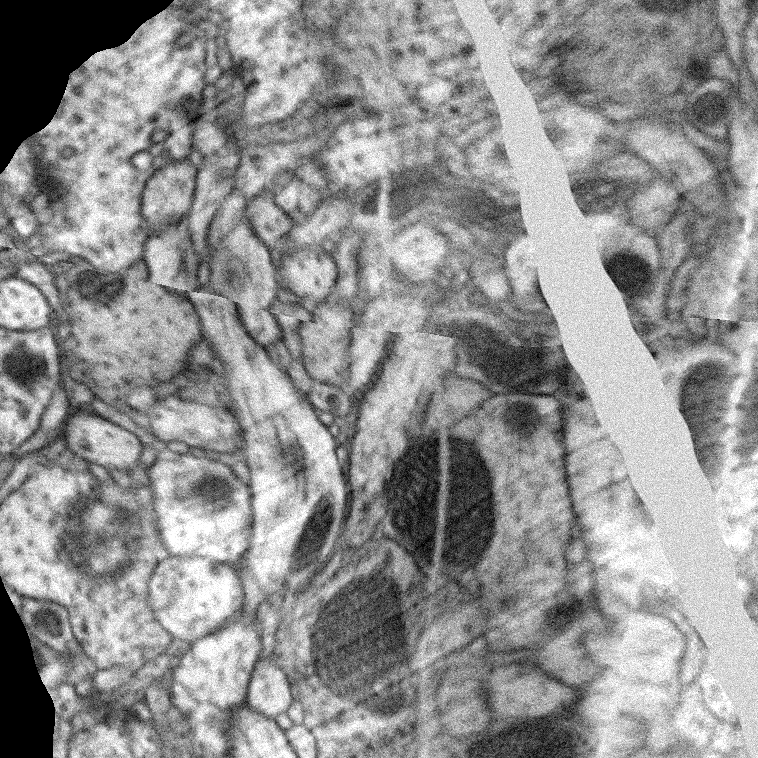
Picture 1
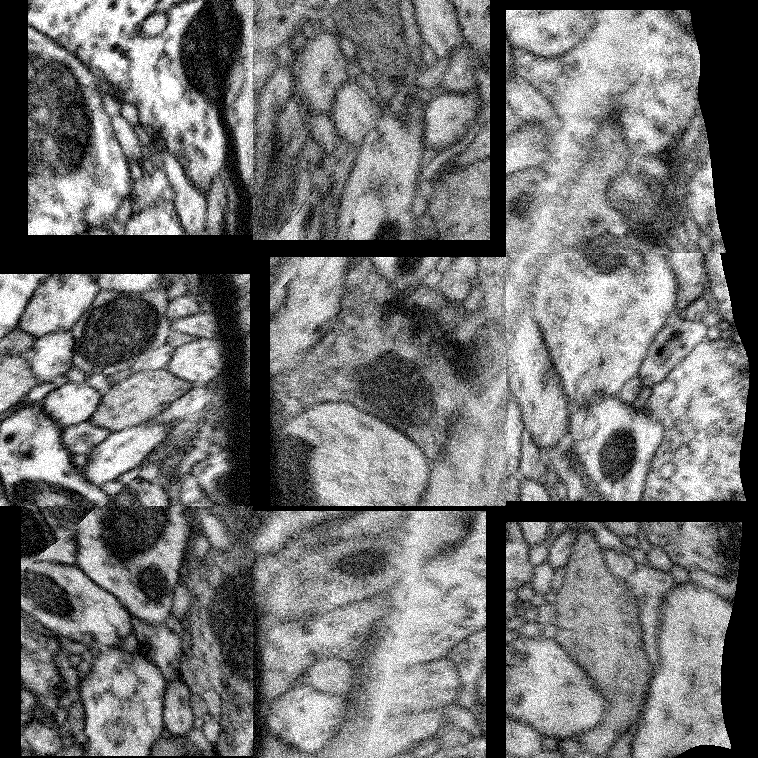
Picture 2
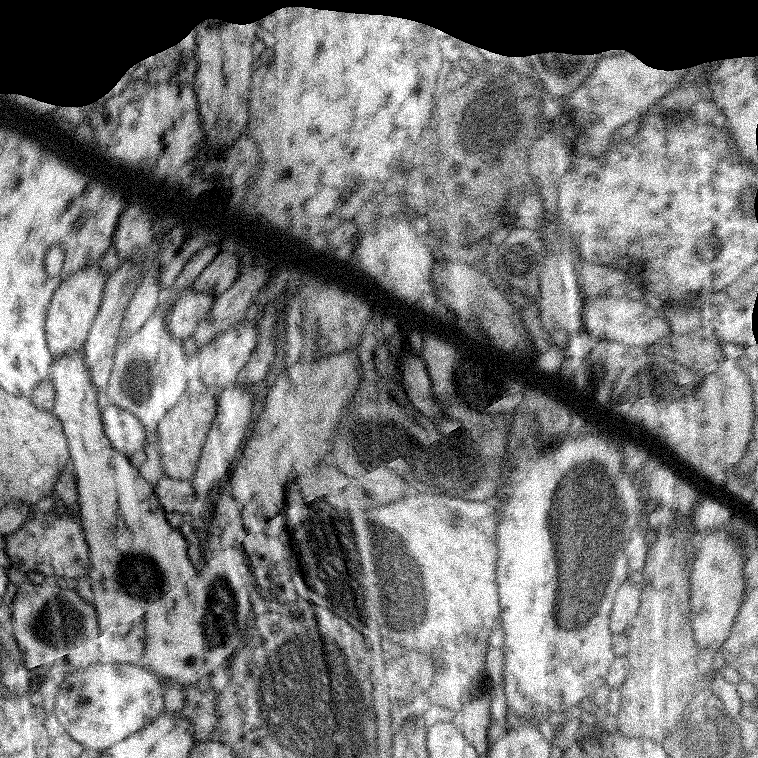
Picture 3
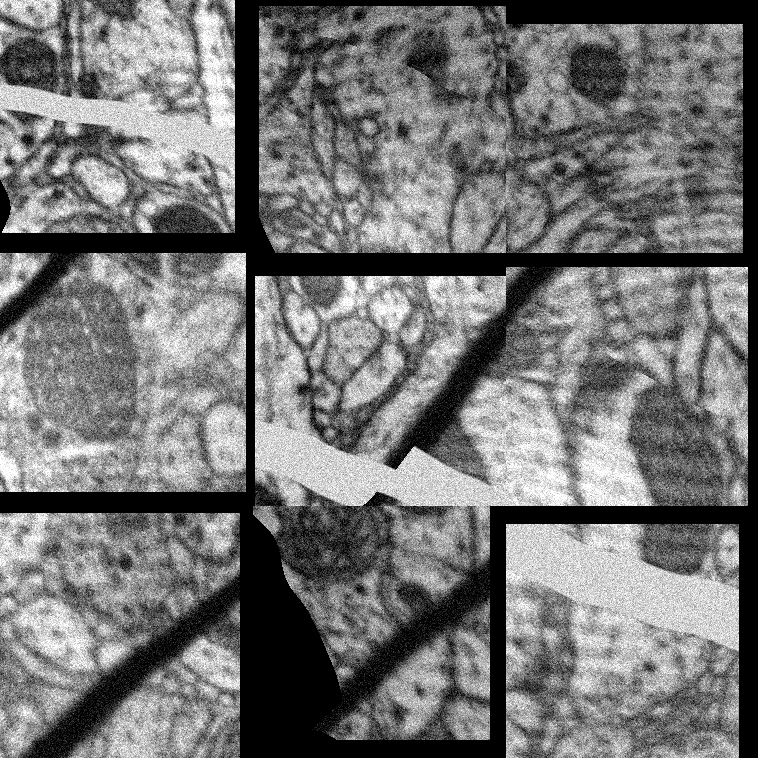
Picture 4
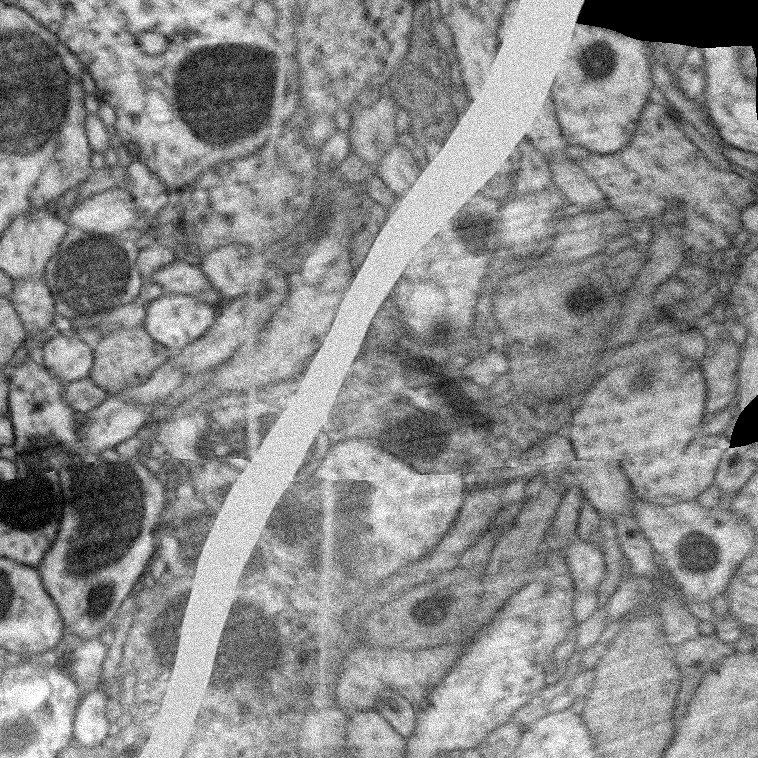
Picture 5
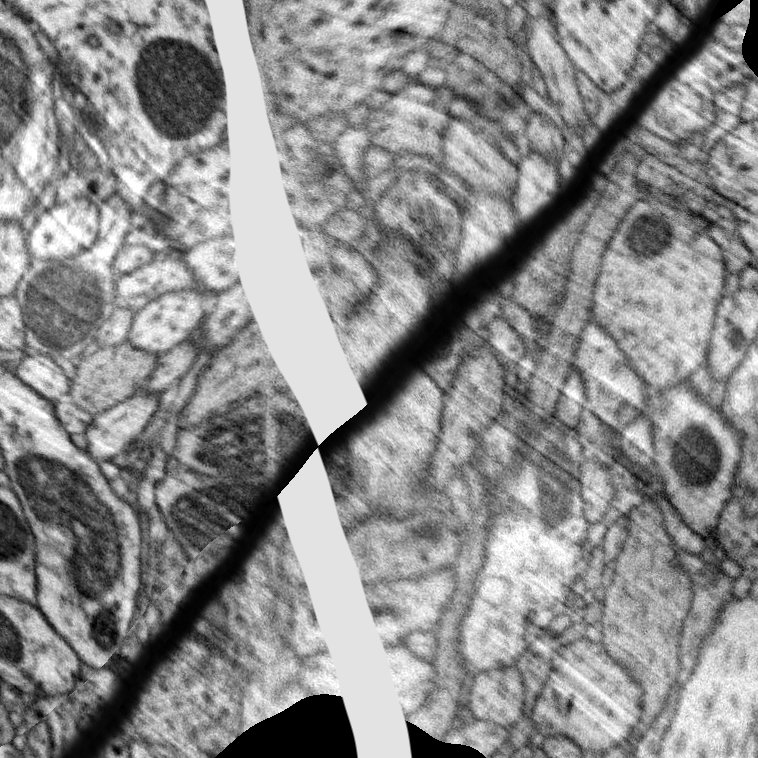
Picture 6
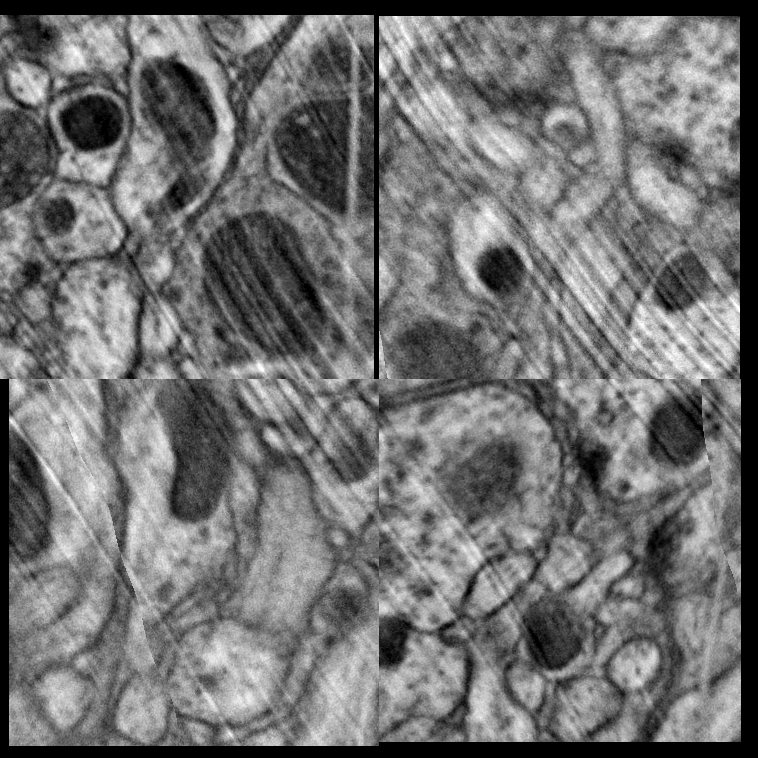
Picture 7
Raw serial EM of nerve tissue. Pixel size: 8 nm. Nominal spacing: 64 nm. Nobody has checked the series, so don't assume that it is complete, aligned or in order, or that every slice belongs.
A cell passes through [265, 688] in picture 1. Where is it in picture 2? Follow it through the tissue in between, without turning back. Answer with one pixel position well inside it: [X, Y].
[179, 717]

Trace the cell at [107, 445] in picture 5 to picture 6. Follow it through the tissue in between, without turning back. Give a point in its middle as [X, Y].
[115, 429]

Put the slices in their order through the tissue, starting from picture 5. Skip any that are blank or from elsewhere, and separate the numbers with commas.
5, 2, 6, 7, 4, 3, 1

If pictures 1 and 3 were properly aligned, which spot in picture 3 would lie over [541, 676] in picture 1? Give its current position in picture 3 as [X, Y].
[465, 738]

